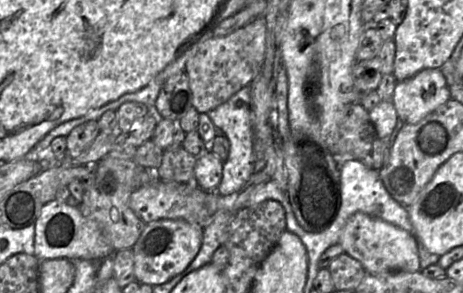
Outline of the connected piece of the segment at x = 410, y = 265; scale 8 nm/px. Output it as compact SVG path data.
M356 212L348 219L338 244L343 247L345 253L358 260L367 273L421 271L419 253L414 237L406 230L364 212Z

